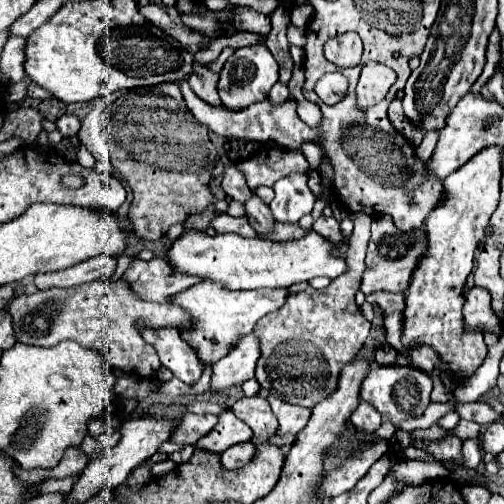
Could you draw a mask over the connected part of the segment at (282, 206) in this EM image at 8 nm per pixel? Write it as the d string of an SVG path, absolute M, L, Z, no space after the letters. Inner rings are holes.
M292 174L274 184L274 200L270 210L276 222L298 222L302 216L310 214L314 208L314 194L308 188L306 174Z

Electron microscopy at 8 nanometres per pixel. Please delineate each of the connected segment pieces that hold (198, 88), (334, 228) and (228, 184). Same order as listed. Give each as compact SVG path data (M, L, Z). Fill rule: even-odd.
M194 64L194 72L188 78L188 84L200 100L204 100L210 106L220 106L222 102L220 102L220 96L218 96L216 80L218 80L218 74L210 72L206 66Z
M320 216L320 218L314 222L312 230L318 232L318 234L322 234L322 236L324 236L326 240L330 240L332 244L338 244L340 240L344 240L344 234L340 232L340 224L338 224L338 220L336 220L334 216L330 216L330 218Z
M230 164L230 166L224 170L222 190L224 190L232 200L238 200L238 202L246 202L246 200L248 200L248 192L250 192L250 190L246 188L244 174L242 174L234 164Z

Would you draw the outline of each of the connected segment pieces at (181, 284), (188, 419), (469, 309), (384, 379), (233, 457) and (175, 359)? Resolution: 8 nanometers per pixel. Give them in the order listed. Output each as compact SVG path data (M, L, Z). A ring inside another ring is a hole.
M154 258L150 262L134 260L124 278L142 300L150 302L168 302L174 294L184 292L200 282L196 276L176 276L164 258Z
M180 412L180 424L176 432L172 434L170 442L182 444L182 446L194 446L202 436L206 436L214 426L216 426L218 416L216 414L190 414L190 412Z
M474 286L466 294L466 304L464 304L464 324L468 330L480 330L480 332L502 332L502 324L498 316L494 314L490 306L490 296L486 288Z
M376 362L370 364L370 372L364 378L360 386L360 398L370 402L382 416L386 416L392 424L398 424L406 418L416 418L424 412L424 408L430 404L430 392L432 392L432 380L410 366L380 366Z
M244 442L244 444L236 444L228 450L224 450L220 454L220 464L226 470L234 470L234 468L246 466L252 460L252 456L254 456L254 446L250 442Z
M162 328L162 330L142 330L144 340L152 344L160 356L162 366L166 366L178 380L192 386L202 376L204 364L200 364L200 358L196 356L196 350L184 342L174 328Z

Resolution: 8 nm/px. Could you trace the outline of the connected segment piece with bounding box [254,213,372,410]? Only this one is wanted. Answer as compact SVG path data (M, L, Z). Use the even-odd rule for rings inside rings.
M358 213L355 214L352 221L354 229L346 257L346 263L350 270L332 280L331 284L322 290L306 288L304 292L290 294L288 302L280 310L266 314L262 320L258 320L258 324L254 328L254 334L260 340L260 360L256 362L256 380L272 396L278 396L280 400L284 400L288 404L298 404L298 406L312 410L320 400L324 400L324 396L330 396L336 390L340 368L354 360L354 356L362 348L364 340L368 338L370 322L362 316L360 308L356 306L355 296L359 291L360 278L364 272L364 254L366 254L366 246L370 240L372 218L367 214ZM288 340L306 340L306 342L312 342L314 346L318 346L320 350L284 350L284 348L288 348Z

